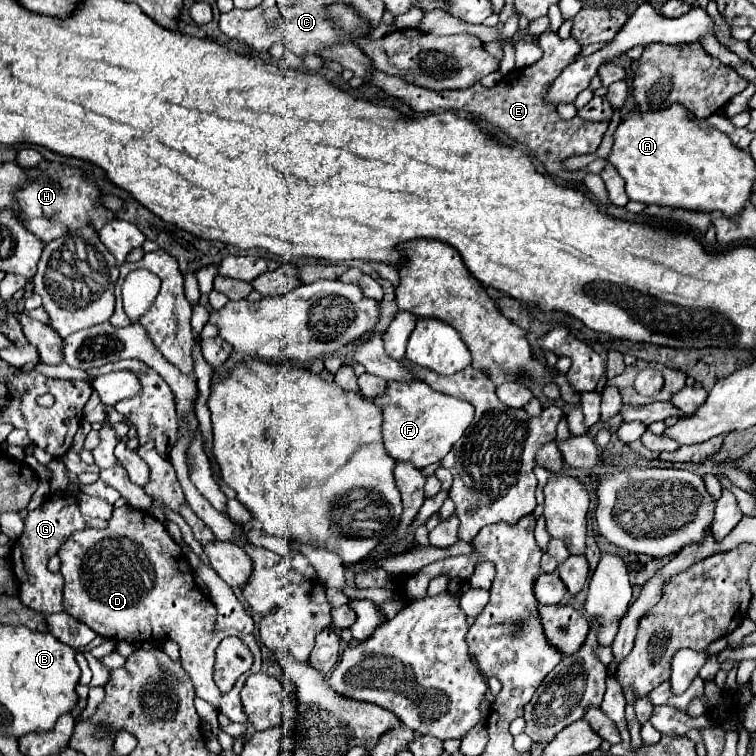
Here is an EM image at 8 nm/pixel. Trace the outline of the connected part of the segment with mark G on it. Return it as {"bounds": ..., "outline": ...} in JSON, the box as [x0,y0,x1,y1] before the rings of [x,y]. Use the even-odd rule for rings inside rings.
{"bounds":[12,493,108,615],"outline":[[[60,493],[60,495],[48,495],[40,507],[28,513],[24,520],[24,530],[22,535],[14,545],[14,555],[12,555],[12,571],[20,583],[20,601],[44,615],[58,613],[62,611],[62,579],[56,573],[48,571],[48,559],[58,553],[62,543],[68,539],[68,535],[82,531],[86,527],[98,527],[104,529],[108,521],[104,519],[88,519],[80,515],[78,503],[74,495]]]}

